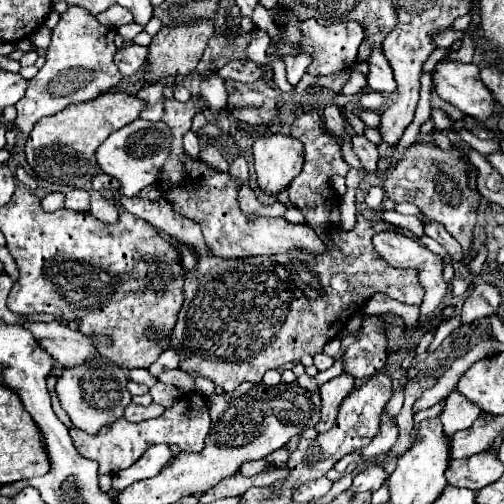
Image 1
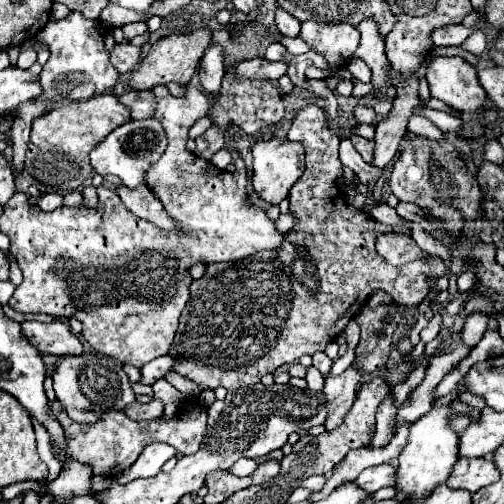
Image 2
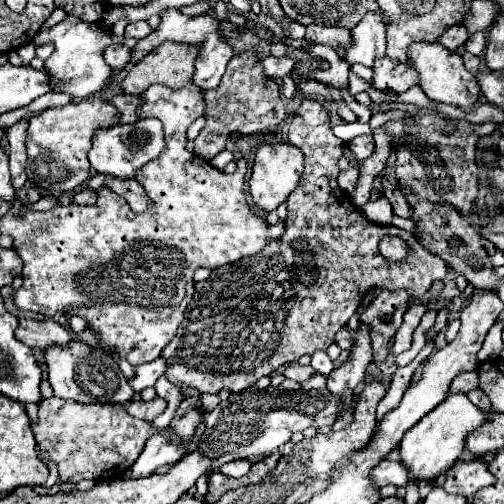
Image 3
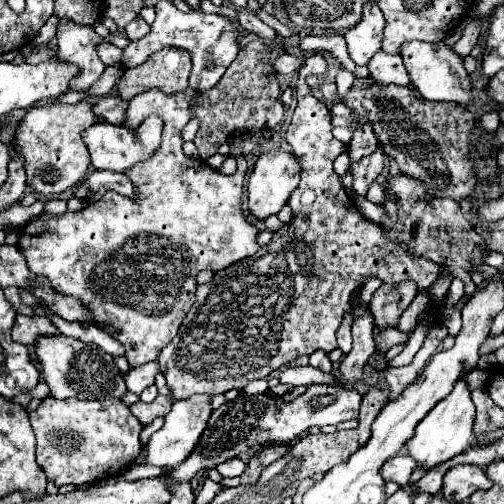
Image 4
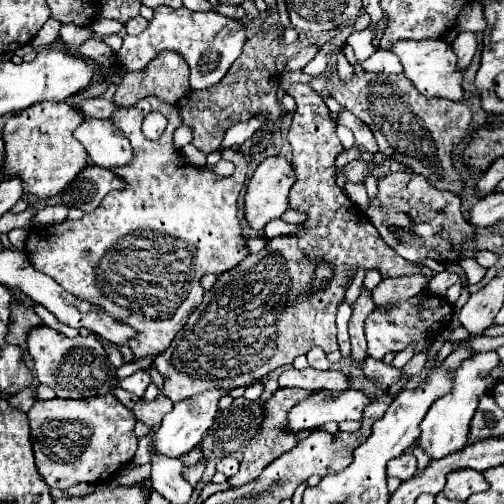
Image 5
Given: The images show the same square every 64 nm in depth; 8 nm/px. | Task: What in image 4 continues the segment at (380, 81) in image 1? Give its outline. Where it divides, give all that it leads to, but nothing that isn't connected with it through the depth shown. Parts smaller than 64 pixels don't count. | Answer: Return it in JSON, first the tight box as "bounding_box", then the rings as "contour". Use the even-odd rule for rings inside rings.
{"bounding_box":[344,2,384,66],"contour":[[[366,2],[362,20],[344,34],[348,54],[358,66],[366,66],[368,60],[382,48],[382,30],[384,30],[384,16],[378,4]]]}

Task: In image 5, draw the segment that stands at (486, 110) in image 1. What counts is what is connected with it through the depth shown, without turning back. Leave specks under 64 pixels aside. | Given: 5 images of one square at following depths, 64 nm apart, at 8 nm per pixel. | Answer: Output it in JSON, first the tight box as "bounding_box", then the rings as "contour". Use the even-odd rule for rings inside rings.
{"bounding_box":[392,40,462,100],"contour":[[[398,40],[392,44],[392,52],[400,58],[404,74],[424,96],[442,96],[448,100],[462,100],[462,74],[456,68],[456,54],[444,40]]]}

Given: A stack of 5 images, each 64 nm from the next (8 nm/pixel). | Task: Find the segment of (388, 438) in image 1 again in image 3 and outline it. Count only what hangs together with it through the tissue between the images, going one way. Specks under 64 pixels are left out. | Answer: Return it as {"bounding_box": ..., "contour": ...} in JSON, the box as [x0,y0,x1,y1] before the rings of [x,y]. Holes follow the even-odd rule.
{"bounding_box":[376,336,436,420],"contour":[[[434,336],[434,338],[428,338],[426,346],[418,352],[418,356],[416,356],[408,366],[394,370],[392,382],[390,382],[390,388],[388,388],[388,394],[386,394],[386,396],[382,398],[382,402],[378,404],[378,412],[376,412],[376,414],[378,414],[378,420],[380,420],[386,412],[390,412],[392,408],[398,406],[398,402],[402,400],[402,396],[404,396],[404,392],[406,392],[406,388],[408,388],[408,384],[410,384],[410,380],[412,380],[416,368],[432,354],[434,342],[436,342],[436,336]]]}

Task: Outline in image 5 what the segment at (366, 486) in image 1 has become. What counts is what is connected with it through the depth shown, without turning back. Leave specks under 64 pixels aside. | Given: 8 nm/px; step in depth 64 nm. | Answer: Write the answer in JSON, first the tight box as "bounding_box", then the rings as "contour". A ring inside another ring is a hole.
{"bounding_box":[388,452,416,480],"contour":[[[404,452],[402,456],[388,462],[388,476],[398,476],[400,480],[412,478],[416,472],[416,456],[412,452]]]}

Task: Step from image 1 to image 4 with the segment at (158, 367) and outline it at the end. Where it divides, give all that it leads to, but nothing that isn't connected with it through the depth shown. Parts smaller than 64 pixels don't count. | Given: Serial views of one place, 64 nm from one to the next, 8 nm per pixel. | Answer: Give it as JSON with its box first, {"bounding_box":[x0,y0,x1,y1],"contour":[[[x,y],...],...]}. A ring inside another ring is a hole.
{"bounding_box":[124,362,160,394],"contour":[[[148,362],[148,364],[142,364],[134,370],[130,370],[126,376],[124,376],[124,382],[126,382],[126,388],[134,394],[140,394],[144,388],[152,386],[154,384],[154,376],[160,372],[158,364],[156,362]]]}

